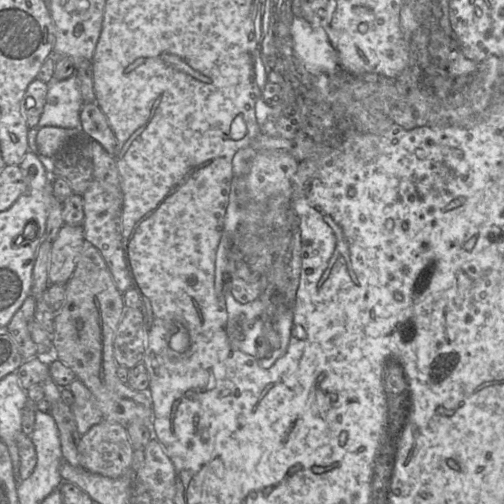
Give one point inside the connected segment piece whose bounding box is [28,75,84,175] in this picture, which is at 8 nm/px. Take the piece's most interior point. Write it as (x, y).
(64, 101)

